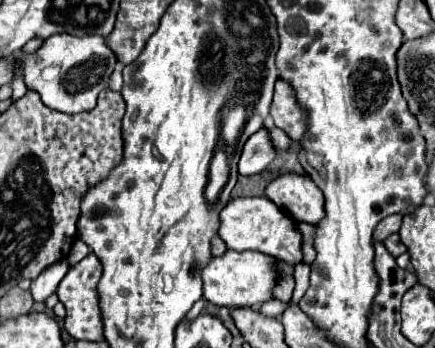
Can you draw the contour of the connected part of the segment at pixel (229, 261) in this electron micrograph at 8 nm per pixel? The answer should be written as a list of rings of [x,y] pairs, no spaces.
[[[226,250],[226,254],[212,258],[206,264],[206,270],[202,270],[204,280],[204,300],[208,300],[214,306],[258,306],[262,302],[272,300],[272,288],[278,280],[278,270],[274,258],[258,252],[236,252]]]

